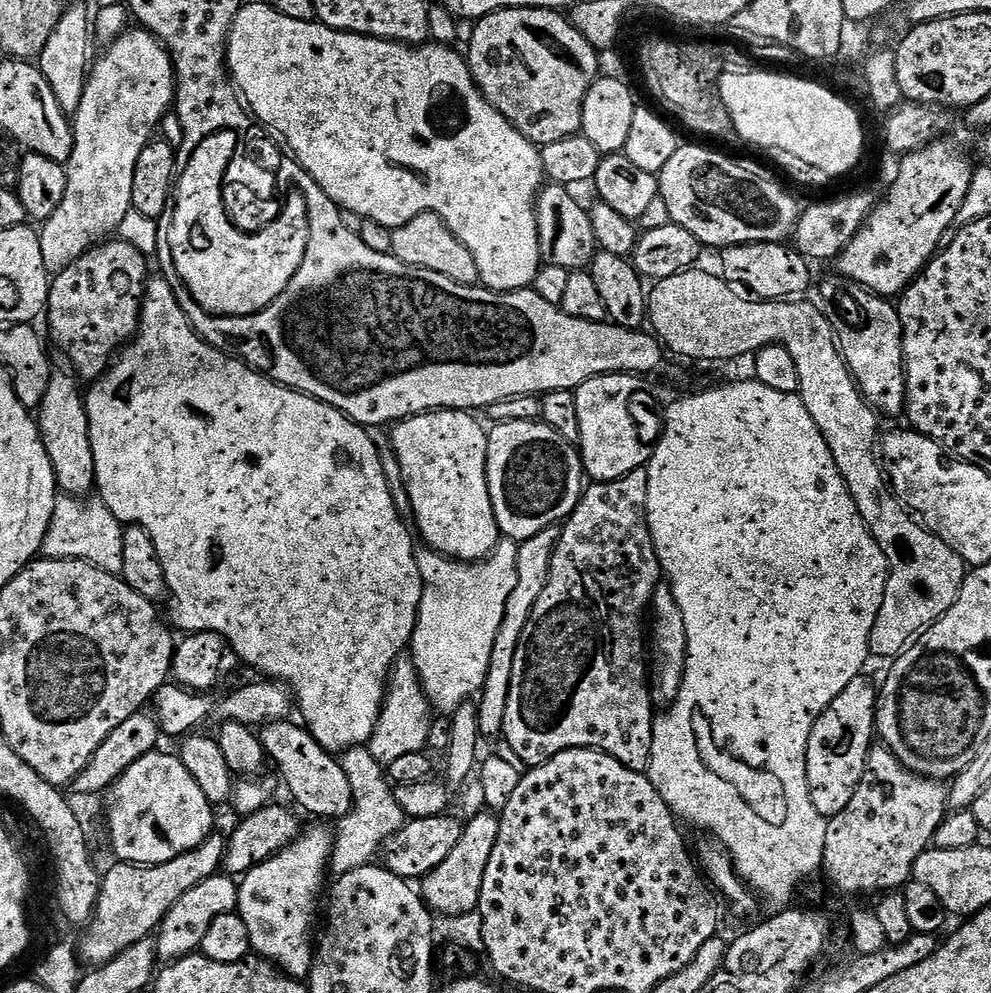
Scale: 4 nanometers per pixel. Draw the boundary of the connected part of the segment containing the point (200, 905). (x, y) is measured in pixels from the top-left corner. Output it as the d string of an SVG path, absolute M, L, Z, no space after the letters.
M217 874L198 882L194 890L186 890L178 902L166 914L158 931L155 933L156 955L161 961L171 962L181 960L183 956L193 955L199 949L202 938L206 938L206 930L210 930L210 922L227 912L237 911L239 887L233 877L227 874Z

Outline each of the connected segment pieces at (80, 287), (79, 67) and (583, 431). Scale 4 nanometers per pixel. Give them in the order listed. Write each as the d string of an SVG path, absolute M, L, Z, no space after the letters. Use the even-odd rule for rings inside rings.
M112 238L97 244L66 266L66 270L51 277L46 309L51 347L69 360L65 361L81 381L99 380L108 371L113 357L136 335L142 297L150 279L148 264L134 246Z
M72 4L68 8L67 5L54 26L54 34L50 34L50 42L46 42L38 57L40 72L50 84L50 90L54 92L58 106L66 114L74 114L80 105L84 93L84 81L90 71L92 44L94 45L94 28L90 23L87 6ZM88 55L90 55L89 60Z
M635 374L595 376L575 389L580 427L578 451L585 477L589 481L599 482L604 476L617 480L630 474L630 470L638 470L647 465L644 448L636 444L636 432L632 432L632 424L628 424L628 392L636 388L640 379Z

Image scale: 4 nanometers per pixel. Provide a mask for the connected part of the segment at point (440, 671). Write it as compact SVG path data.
M502 538L496 544L492 555L475 562L452 560L449 556L443 556L441 552L434 552L427 546L421 547L417 551L416 565L420 571L424 589L410 645L412 660L408 654L402 654L392 665L384 693L384 704L380 708L380 717L367 745L352 747L345 751L340 758L346 778L350 783L352 808L334 828L330 861L330 872L333 877L346 874L364 864L373 863L383 849L384 843L406 822L404 811L398 806L395 791L387 780L382 766L394 762L394 758L423 752L428 748L428 735L434 719L434 713L432 713L431 706L428 705L428 700L440 711L437 713L451 714L456 711L459 704L475 697L484 687L484 679L490 664L490 650L494 648L494 638L498 638L498 626L502 626L502 614L506 612L506 598L510 598L511 592L514 591L514 582L518 582L519 549L517 541Z

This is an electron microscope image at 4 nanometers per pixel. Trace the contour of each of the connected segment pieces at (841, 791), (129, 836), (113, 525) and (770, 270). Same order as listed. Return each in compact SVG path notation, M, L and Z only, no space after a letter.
M862 674L854 678L854 682L850 682L850 686L846 686L830 706L826 706L818 722L814 722L806 750L806 778L810 798L818 814L826 818L837 816L850 806L850 798L854 798L854 790L864 777L868 750L874 744L877 695L877 685L872 685L867 675Z
M157 750L138 758L126 774L122 774L112 783L106 793L106 818L108 814L108 836L112 839L110 848L116 852L120 862L147 866L165 864L178 854L189 852L198 847L203 840L213 835L212 812L214 805L208 801L206 794L194 782L194 777L186 766L182 766L179 755Z
M57 495L54 518L46 530L43 555L49 560L87 560L106 574L122 577L122 538L125 525L98 498Z
M754 242L753 244L735 244L723 249L719 256L721 268L719 268L719 271L722 273L723 279L733 286L739 286L741 289L749 288L749 290L744 290L761 300L800 298L805 295L803 292L808 288L809 261L805 260L796 251L795 247L789 246L787 243Z

